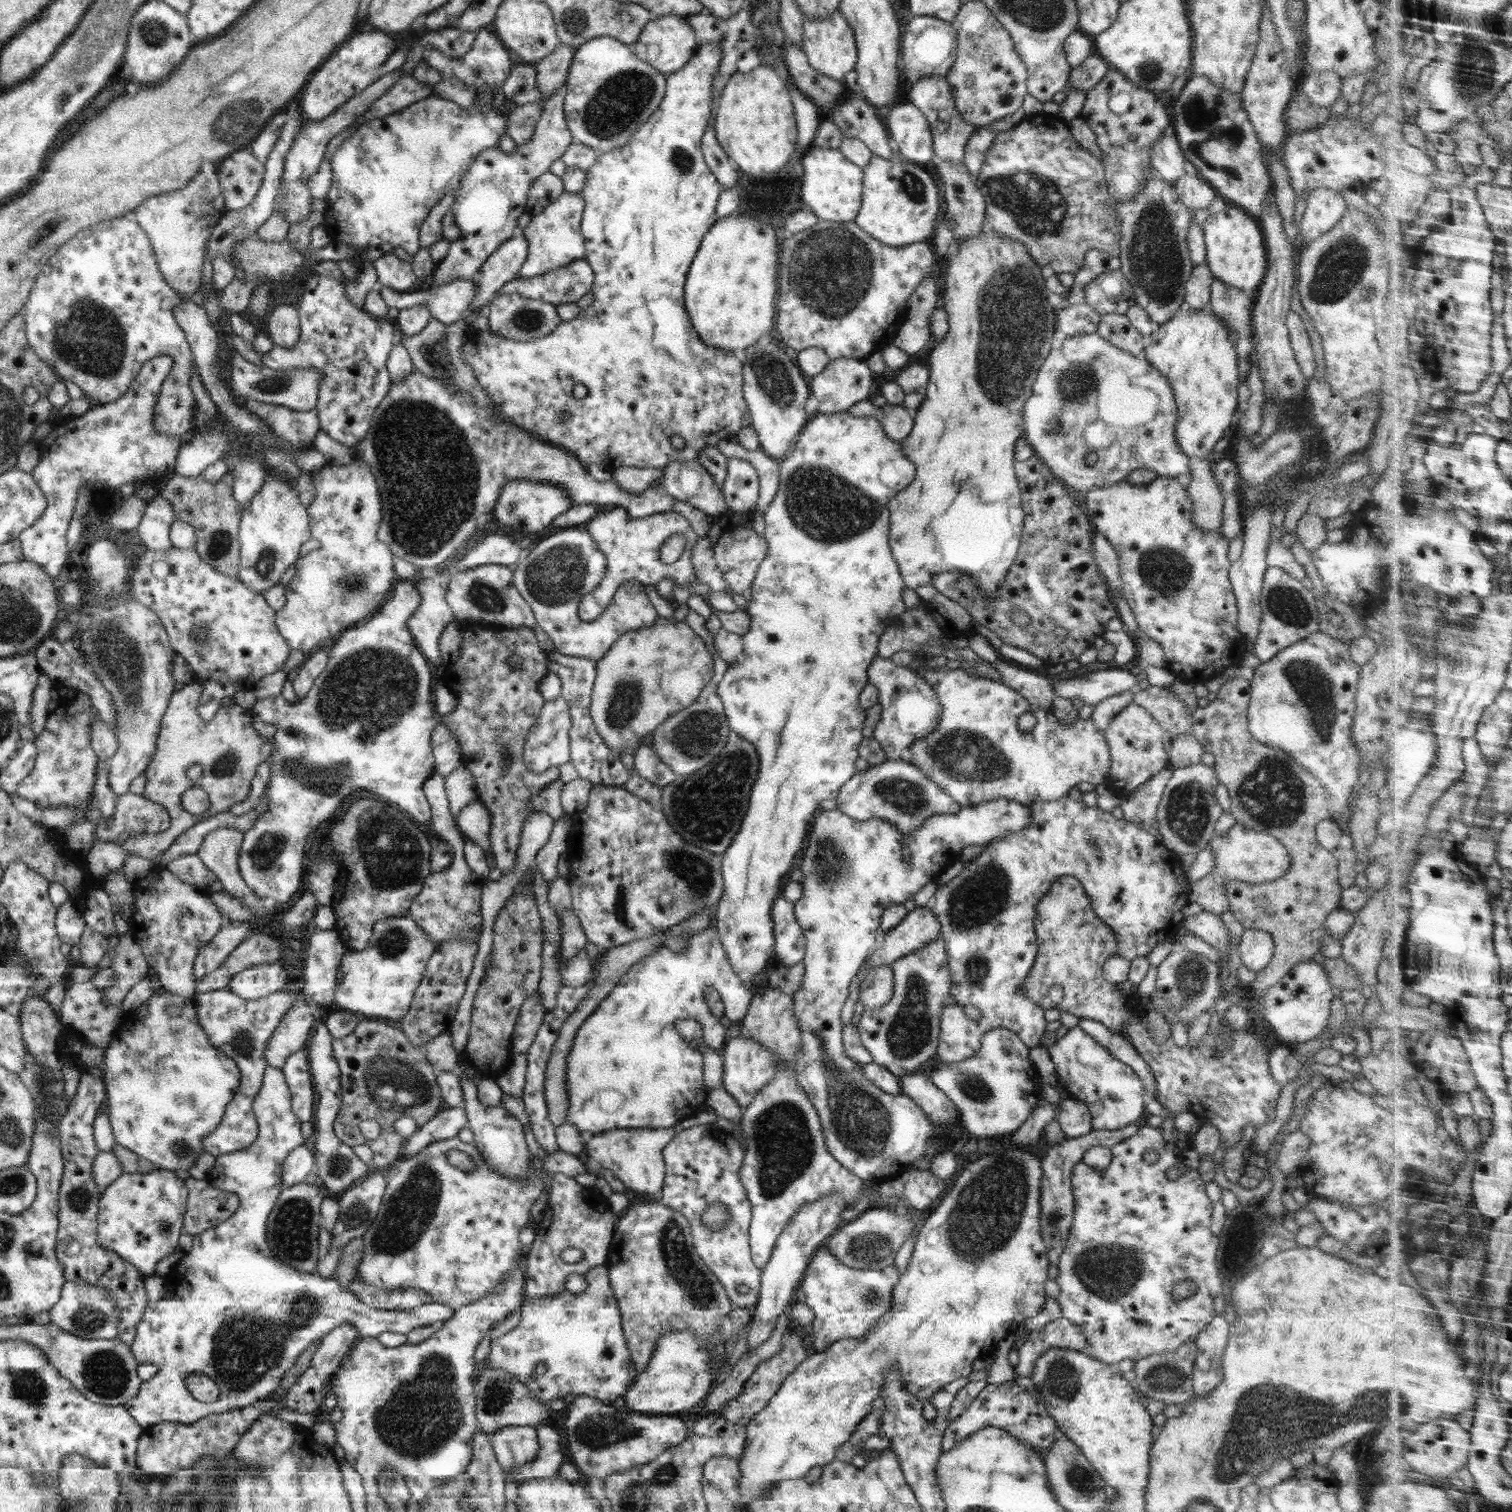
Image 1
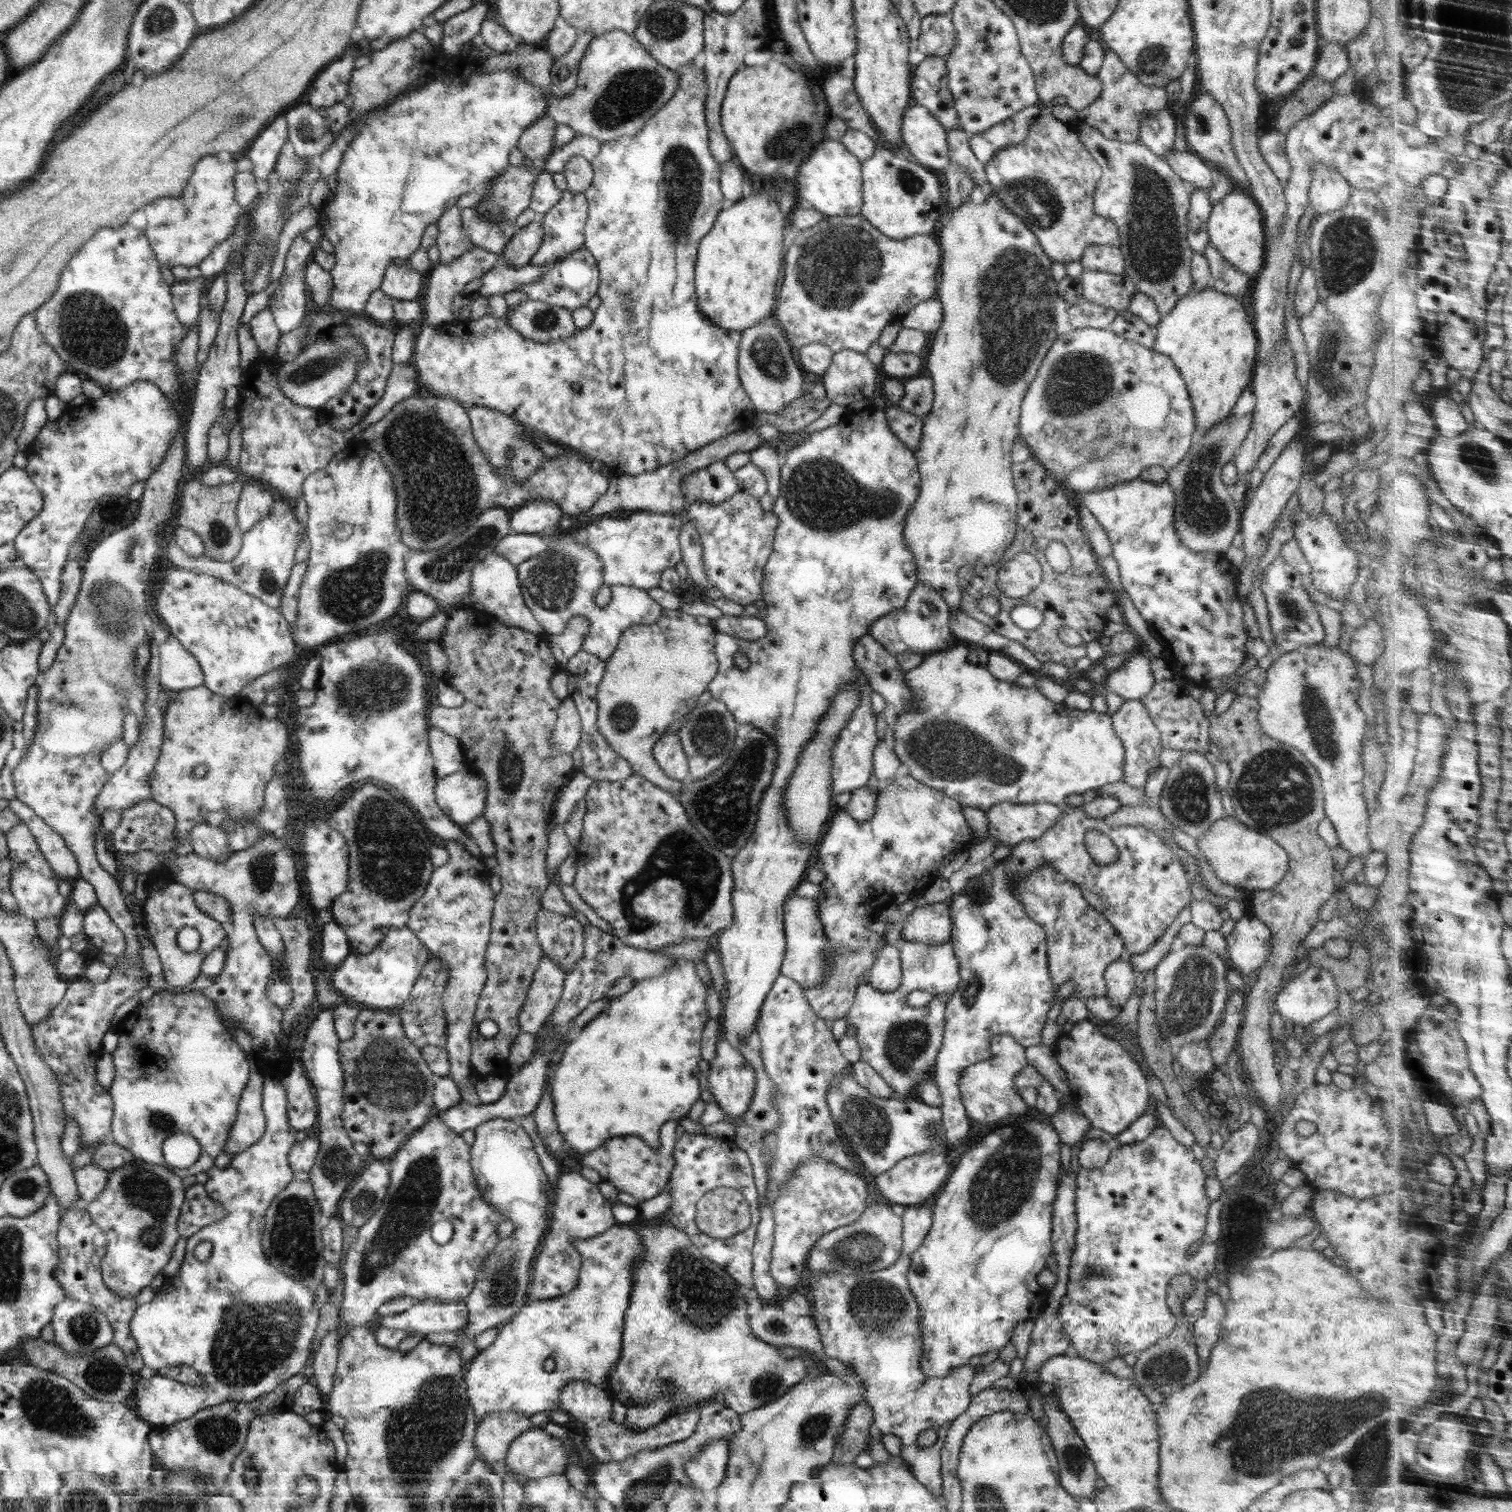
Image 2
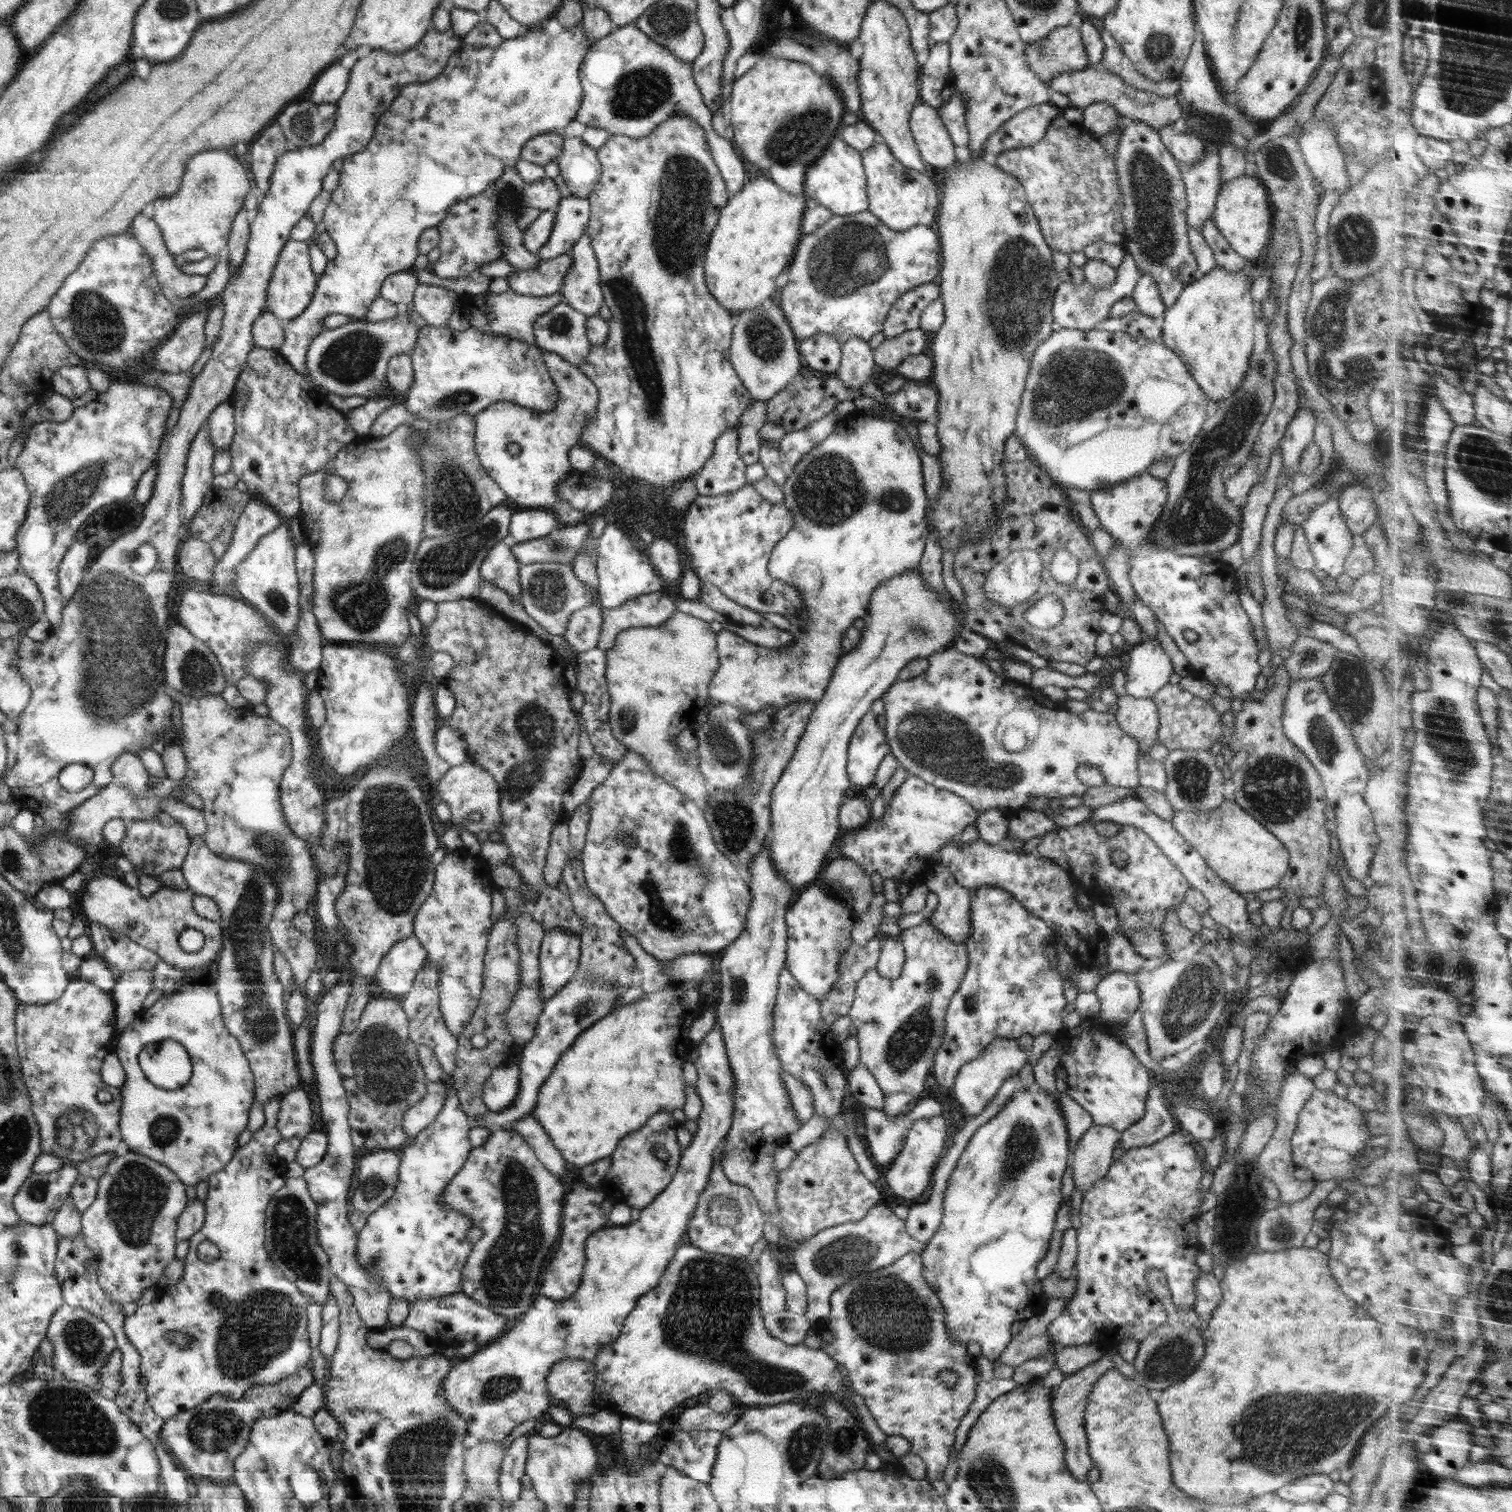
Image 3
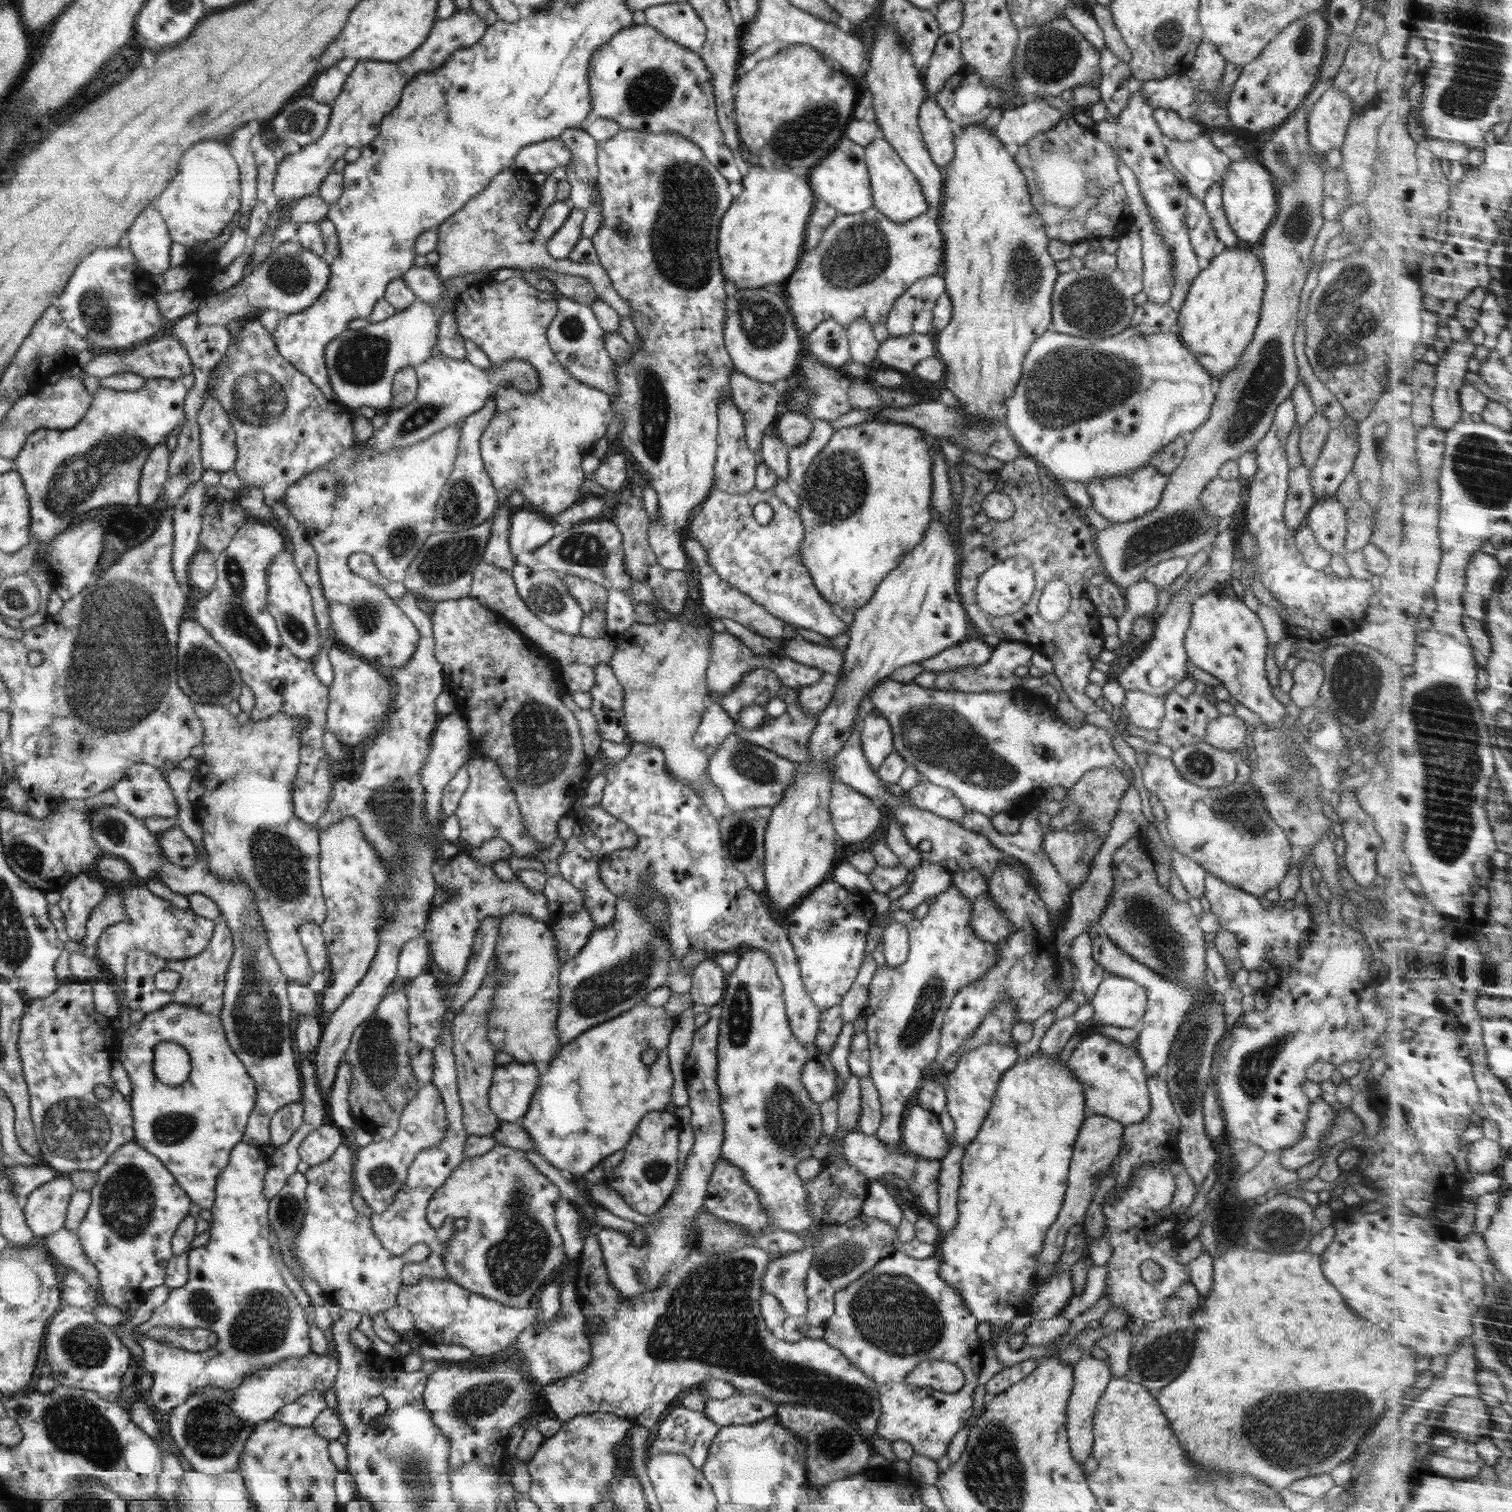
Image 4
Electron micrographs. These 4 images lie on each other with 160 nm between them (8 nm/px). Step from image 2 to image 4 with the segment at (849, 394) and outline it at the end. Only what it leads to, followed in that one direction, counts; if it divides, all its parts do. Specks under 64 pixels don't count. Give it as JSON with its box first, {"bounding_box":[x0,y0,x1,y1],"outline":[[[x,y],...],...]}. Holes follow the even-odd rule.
{"bounding_box":[847,317,880,369],"outline":[[[860,317],[852,321],[847,332],[850,360],[870,369],[880,346],[874,337],[873,327],[865,318]]]}

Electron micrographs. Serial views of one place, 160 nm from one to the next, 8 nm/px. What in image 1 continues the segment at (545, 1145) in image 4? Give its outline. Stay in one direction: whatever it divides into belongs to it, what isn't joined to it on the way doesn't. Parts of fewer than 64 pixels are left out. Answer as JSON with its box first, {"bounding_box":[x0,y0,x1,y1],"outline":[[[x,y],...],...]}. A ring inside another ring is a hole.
{"bounding_box":[566,923,753,1135],"outline":[[[712,923],[708,928],[693,934],[689,940],[689,945],[684,952],[673,953],[668,947],[660,947],[652,952],[650,956],[638,960],[620,977],[615,987],[608,993],[608,996],[600,1002],[596,1010],[584,1020],[581,1027],[577,1030],[575,1039],[566,1057],[567,1062],[567,1089],[569,1098],[569,1111],[567,1112],[567,1122],[576,1126],[580,1134],[582,1132],[592,1132],[593,1135],[599,1132],[612,1130],[613,1128],[670,1128],[677,1122],[691,1116],[695,1116],[701,1111],[701,1106],[706,1104],[708,1090],[705,1088],[703,1079],[703,1050],[711,1048],[721,1052],[728,1038],[728,1029],[715,1017],[708,1006],[704,995],[708,988],[713,988],[719,992],[724,1004],[725,1014],[728,1019],[739,1021],[743,1018],[751,1003],[753,993],[746,990],[741,983],[740,977],[734,972],[732,965],[728,962],[726,952],[719,939],[719,934],[715,924]]]}

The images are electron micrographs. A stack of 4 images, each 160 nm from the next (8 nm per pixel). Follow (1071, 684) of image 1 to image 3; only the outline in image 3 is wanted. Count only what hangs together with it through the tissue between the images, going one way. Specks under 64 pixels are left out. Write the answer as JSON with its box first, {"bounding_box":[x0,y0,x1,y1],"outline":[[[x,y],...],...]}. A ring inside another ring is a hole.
{"bounding_box":[1125,639,1172,699],"outline":[[[1157,639],[1139,643],[1130,652],[1125,671],[1125,690],[1129,696],[1142,699],[1153,697],[1170,684],[1172,661]]]}

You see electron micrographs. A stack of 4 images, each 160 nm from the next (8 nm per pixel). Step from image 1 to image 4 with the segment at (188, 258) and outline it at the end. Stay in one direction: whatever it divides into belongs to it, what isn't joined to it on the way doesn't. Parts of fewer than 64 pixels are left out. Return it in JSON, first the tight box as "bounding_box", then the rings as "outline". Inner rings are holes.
{"bounding_box":[150,140,240,247],"outline":[[[206,140],[194,144],[182,158],[176,176],[150,203],[160,212],[174,243],[192,247],[196,241],[211,241],[222,235],[240,210],[240,173],[226,146]]]}

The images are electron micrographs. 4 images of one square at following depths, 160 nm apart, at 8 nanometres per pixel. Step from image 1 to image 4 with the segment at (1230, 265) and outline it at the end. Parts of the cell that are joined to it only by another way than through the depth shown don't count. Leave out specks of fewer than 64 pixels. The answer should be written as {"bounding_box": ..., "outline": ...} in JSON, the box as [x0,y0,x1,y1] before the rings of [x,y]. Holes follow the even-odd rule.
{"bounding_box":[1222,156,1278,248],"outline":[[[1246,156],[1240,161],[1232,161],[1225,170],[1222,187],[1224,213],[1243,246],[1251,248],[1263,238],[1278,212],[1278,190],[1270,173],[1254,157]]]}

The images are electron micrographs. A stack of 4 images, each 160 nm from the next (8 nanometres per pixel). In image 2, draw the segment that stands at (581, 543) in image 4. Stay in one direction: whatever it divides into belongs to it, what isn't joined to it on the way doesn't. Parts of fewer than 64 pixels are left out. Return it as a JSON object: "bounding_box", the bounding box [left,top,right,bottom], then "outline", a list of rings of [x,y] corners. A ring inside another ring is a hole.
{"bounding_box":[493,532,549,566],"outline":[[[511,532],[498,542],[493,552],[518,566],[530,557],[546,552],[549,546],[542,541],[541,534],[521,535]]]}

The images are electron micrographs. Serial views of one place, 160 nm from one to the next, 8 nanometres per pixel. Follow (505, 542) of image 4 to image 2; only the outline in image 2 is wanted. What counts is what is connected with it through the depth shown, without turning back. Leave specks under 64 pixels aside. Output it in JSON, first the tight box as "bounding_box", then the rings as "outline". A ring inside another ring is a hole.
{"bounding_box":[442,553,544,635],"outline":[[[490,553],[484,560],[477,562],[471,570],[471,591],[467,597],[461,598],[452,604],[446,605],[442,610],[448,615],[459,608],[473,608],[496,617],[502,624],[512,625],[535,635],[544,635],[542,625],[535,619],[532,611],[524,602],[517,566],[509,560]]]}

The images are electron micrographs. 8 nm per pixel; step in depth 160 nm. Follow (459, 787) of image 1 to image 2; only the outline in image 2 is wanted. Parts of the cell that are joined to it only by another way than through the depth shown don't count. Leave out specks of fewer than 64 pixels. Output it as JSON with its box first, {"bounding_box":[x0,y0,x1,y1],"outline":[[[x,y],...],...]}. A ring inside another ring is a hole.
{"bounding_box":[435,768,486,828],"outline":[[[467,768],[435,781],[435,801],[462,828],[484,817],[486,795],[486,781],[478,772]]]}

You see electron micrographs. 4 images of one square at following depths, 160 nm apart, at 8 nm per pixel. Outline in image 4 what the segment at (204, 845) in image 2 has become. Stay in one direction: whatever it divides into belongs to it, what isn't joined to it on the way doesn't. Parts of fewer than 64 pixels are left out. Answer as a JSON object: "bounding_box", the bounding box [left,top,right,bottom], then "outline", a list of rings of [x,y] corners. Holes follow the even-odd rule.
{"bounding_box":[113,764,178,822],"outline":[[[133,764],[127,768],[122,778],[113,786],[118,805],[128,811],[136,820],[144,822],[146,818],[178,817],[178,803],[171,786],[164,780],[161,771],[151,764]]]}

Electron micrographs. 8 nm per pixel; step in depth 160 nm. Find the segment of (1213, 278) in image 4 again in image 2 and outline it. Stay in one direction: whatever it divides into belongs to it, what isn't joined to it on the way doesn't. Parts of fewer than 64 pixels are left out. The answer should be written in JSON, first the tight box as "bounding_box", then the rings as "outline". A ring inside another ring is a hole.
{"bounding_box":[1153,286,1257,430],"outline":[[[1208,286],[1194,296],[1177,300],[1175,308],[1163,315],[1156,326],[1153,350],[1171,358],[1187,384],[1196,430],[1208,430],[1225,420],[1254,376],[1257,334],[1252,315],[1244,311],[1241,301]]]}

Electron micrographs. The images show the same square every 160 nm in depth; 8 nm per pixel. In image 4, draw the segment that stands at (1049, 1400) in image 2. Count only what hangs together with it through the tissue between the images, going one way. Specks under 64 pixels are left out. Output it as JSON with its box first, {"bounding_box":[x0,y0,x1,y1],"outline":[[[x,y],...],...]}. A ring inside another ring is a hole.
{"bounding_box":[1066,1355,1111,1465],"outline":[[[1092,1355],[1084,1356],[1073,1364],[1074,1386],[1071,1390],[1070,1398],[1067,1402],[1066,1430],[1068,1432],[1068,1443],[1071,1448],[1074,1460],[1080,1465],[1091,1455],[1093,1450],[1092,1442],[1094,1442],[1093,1418],[1095,1410],[1102,1394],[1106,1390],[1106,1386],[1111,1379],[1111,1368],[1108,1359],[1102,1361],[1096,1359]]]}

